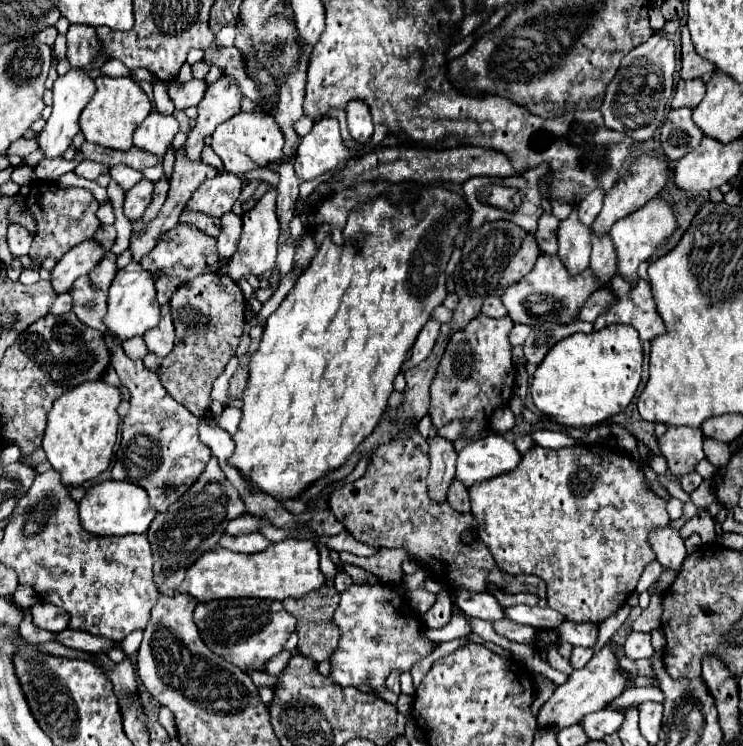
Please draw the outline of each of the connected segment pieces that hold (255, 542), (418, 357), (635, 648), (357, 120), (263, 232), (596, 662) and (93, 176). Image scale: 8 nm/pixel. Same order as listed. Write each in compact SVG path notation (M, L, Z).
M253 532L253 534L247 534L247 536L229 536L229 534L223 534L223 538L219 540L219 546L225 548L225 550L231 550L231 552L261 552L269 546L269 540L263 538L259 532Z
M429 320L429 322L423 326L423 330L419 332L419 336L417 336L413 348L411 348L411 358L405 360L405 364L401 366L401 372L407 372L409 368L415 368L417 364L421 364L421 362L429 356L433 344L435 344L435 340L437 340L439 326L441 326L441 324L439 324L437 320Z
M631 632L627 642L625 642L625 656L631 660L637 658L651 658L653 656L653 646L651 646L651 636L643 632Z
M351 100L345 112L347 112L347 126L349 126L351 136L361 144L369 142L373 136L373 120L371 120L369 106L365 102Z
M271 186L265 196L243 214L243 234L237 246L237 252L231 256L229 276L238 282L247 274L259 275L259 272L267 272L273 268L277 258L277 238L279 238L279 220L275 218L275 186Z
M605 644L583 670L575 670L565 684L561 684L555 694L543 704L543 708L537 714L537 726L547 726L547 722L555 722L555 730L563 730L571 724L577 724L585 714L597 712L607 702L613 702L623 690L625 690L625 676L621 676L615 670L615 654L609 644Z
M87 159L77 165L74 172L81 177L89 180L96 180L102 173L109 172L109 168L100 163L96 163Z

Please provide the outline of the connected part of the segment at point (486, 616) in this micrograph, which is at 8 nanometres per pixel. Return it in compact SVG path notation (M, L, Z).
M459 590L459 594L451 594L453 602L469 616L481 620L501 620L505 618L505 608L489 594L467 594L467 590Z

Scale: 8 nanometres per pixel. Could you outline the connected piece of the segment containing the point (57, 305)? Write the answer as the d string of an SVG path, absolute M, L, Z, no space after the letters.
M59 294L57 298L55 298L55 302L51 304L51 314L67 314L71 310L71 294Z

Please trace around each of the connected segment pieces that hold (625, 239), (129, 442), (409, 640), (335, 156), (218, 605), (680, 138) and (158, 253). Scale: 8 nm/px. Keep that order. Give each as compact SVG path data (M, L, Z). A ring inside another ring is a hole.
M653 198L649 200L643 208L639 208L637 212L621 218L619 222L613 224L611 228L611 240L615 244L615 250L617 250L617 270L619 274L631 284L635 286L637 282L637 266L647 260L649 256L653 256L675 232L677 228L677 220L675 220L675 214L673 214L673 208L667 200L663 198Z
M105 332L105 346L111 354L111 366L119 374L121 384L129 390L129 412L123 418L123 440L115 452L115 466L111 476L115 480L133 482L147 490L151 506L167 510L169 504L179 500L197 476L203 472L211 450L199 440L199 418L185 406L175 402L159 382L157 374L147 370L141 360L131 360L119 342Z
M357 586L341 594L341 602L335 610L335 624L341 630L339 648L329 658L333 664L331 678L339 686L361 686L367 684L373 692L392 704L398 700L394 693L387 692L385 680L391 670L411 670L411 666L431 654L437 646L423 636L421 618L409 608L409 602L399 588L385 586Z
M321 118L313 124L311 132L301 138L295 158L295 172L307 182L339 168L345 158L353 156L357 156L357 152L343 146L337 118Z
M229 598L215 602L197 602L193 620L199 628L203 642L221 658L237 664L241 670L257 668L277 656L283 644L295 630L295 618L285 612L281 602L257 600L257 598Z
M677 108L667 114L661 128L661 146L669 160L679 160L699 146L703 132L691 120L689 108Z
M177 224L173 230L167 230L163 238L159 238L157 246L141 258L143 270L151 272L155 276L155 288L157 288L157 302L163 306L171 300L173 292L187 280L205 274L205 272L215 272L223 274L225 266L219 264L217 250L215 250L215 238L205 236L203 232L197 230L197 226L191 224Z

